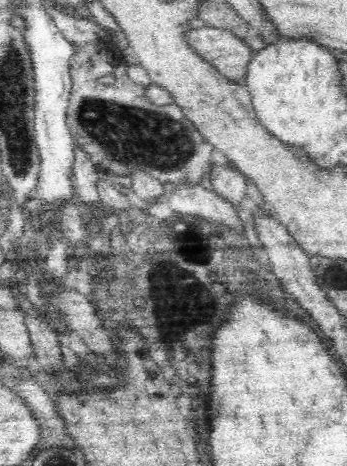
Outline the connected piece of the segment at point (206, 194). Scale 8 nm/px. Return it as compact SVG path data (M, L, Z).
M201 183L193 185L193 187L186 187L186 185L177 187L177 189L173 187L173 190L164 193L157 203L169 205L173 209L173 213L179 215L233 227L233 231L237 231L241 235L244 247L247 246L244 241L245 223L239 218L236 208L223 201L212 188L207 189Z

